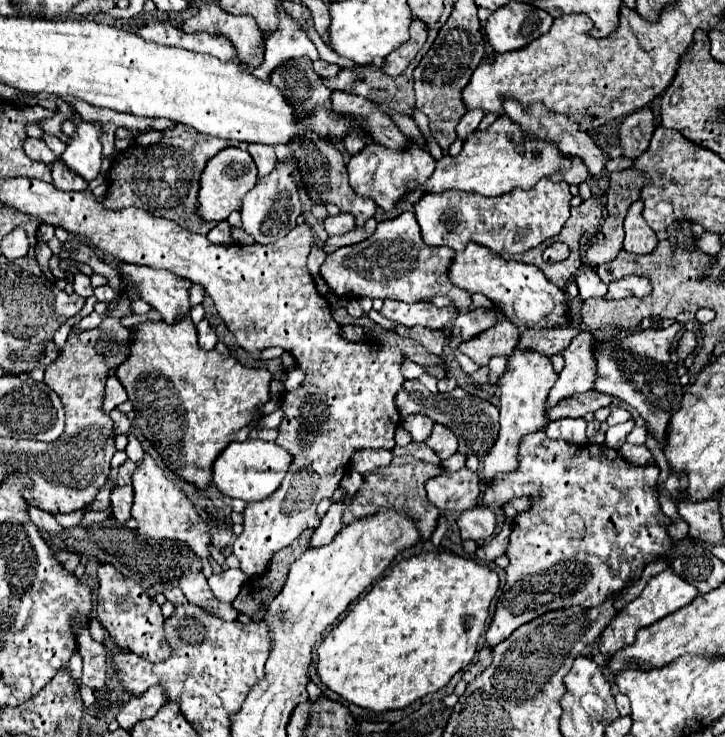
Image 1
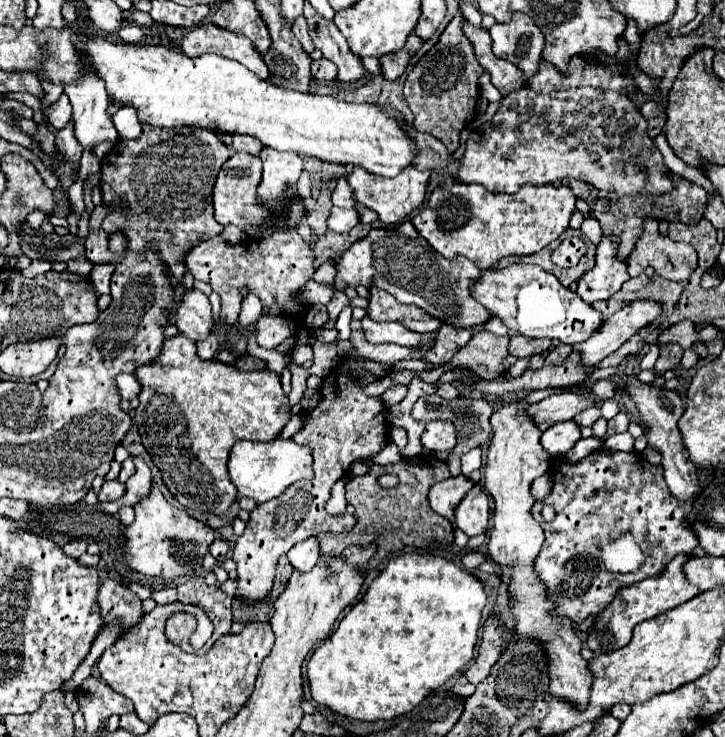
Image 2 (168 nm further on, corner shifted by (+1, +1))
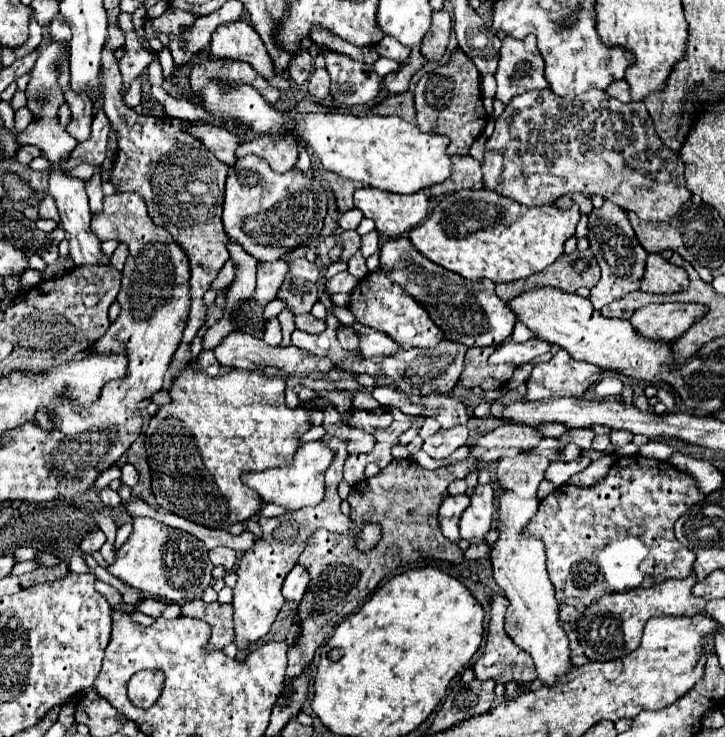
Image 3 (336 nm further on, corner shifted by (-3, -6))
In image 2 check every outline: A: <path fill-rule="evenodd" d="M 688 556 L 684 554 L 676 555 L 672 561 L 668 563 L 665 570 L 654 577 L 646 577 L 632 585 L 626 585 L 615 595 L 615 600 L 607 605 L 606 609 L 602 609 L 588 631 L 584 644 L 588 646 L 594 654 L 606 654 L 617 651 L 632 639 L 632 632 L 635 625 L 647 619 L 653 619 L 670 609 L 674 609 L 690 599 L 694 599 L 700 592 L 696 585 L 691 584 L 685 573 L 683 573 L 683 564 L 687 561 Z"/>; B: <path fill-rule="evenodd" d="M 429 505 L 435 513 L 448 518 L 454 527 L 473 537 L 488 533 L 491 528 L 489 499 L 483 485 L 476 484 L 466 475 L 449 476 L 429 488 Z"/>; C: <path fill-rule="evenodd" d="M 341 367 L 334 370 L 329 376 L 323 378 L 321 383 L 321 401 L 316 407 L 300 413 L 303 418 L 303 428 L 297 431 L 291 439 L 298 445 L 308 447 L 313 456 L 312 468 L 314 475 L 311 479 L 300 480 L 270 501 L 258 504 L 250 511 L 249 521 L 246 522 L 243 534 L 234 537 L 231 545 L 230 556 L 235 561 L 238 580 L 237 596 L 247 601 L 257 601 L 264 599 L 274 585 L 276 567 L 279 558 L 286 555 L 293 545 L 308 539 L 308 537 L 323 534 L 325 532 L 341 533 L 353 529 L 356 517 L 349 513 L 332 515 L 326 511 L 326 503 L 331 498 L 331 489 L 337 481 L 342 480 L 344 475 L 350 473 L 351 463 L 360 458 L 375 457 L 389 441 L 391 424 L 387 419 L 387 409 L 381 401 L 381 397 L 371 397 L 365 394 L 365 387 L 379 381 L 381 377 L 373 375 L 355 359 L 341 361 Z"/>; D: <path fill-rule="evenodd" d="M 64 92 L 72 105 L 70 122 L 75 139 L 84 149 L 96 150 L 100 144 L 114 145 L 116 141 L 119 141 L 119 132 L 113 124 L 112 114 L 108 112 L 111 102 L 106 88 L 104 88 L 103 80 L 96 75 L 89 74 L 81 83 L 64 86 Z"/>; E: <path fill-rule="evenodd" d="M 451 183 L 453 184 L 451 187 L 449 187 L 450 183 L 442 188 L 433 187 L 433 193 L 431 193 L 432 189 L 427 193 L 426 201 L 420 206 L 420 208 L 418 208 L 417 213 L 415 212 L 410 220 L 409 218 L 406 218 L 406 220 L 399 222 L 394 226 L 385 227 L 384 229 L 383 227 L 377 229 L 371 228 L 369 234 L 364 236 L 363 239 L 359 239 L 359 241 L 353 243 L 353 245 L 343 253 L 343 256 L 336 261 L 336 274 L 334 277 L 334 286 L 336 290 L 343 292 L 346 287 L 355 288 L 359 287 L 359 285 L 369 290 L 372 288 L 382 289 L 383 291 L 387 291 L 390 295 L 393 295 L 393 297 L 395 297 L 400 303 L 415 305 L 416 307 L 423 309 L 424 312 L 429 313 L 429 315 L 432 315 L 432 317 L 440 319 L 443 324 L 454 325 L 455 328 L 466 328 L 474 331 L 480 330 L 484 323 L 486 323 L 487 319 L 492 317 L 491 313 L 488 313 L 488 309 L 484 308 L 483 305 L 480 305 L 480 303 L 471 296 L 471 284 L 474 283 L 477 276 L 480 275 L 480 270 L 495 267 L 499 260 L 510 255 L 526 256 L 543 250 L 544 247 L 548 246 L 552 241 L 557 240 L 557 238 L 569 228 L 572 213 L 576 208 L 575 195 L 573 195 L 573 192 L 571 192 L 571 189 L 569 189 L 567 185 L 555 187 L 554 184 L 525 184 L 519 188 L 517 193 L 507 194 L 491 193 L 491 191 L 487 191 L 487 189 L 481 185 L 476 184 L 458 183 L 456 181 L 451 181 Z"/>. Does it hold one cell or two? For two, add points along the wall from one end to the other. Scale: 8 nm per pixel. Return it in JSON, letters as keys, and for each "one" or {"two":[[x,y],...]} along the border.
{"A":"one","B":{"two":[[476,484],[456,505],[453,512],[454,525]]},"C":"one","D":"one","E":{"two":[[410,219],[414,228],[443,256],[451,259],[462,255],[480,269]]}}

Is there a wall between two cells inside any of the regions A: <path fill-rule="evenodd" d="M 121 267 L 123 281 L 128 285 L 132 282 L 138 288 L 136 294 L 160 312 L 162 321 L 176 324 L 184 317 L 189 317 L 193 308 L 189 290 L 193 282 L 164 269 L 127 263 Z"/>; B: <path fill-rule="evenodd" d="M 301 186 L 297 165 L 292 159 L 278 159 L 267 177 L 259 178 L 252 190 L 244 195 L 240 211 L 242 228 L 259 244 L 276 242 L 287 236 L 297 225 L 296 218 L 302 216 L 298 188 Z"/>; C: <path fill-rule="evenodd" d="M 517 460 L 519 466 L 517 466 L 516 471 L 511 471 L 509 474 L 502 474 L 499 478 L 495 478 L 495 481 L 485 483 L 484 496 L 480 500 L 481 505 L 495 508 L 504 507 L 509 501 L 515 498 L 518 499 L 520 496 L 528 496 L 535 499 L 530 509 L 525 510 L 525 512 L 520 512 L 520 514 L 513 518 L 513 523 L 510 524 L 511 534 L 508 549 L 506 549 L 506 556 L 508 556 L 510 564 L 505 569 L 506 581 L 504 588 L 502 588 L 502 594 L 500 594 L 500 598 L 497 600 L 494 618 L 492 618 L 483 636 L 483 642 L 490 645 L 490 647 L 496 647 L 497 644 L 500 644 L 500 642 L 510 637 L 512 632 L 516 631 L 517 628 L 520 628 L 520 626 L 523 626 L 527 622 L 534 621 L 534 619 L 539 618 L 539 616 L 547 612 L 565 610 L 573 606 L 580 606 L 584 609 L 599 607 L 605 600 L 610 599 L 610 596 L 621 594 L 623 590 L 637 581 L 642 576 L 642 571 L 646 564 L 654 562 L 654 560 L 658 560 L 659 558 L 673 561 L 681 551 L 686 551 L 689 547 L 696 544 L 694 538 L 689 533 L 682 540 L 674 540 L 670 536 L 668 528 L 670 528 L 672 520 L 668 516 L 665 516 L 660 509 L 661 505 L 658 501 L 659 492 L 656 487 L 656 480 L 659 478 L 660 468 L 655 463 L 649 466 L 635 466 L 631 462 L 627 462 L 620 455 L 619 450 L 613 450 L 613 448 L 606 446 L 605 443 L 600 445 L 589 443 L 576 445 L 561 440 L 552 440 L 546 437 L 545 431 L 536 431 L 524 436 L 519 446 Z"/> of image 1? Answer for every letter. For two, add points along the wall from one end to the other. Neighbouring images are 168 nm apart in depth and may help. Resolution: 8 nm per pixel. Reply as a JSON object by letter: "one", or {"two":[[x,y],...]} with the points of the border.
{"A":"one","B":"one","C":"one"}

